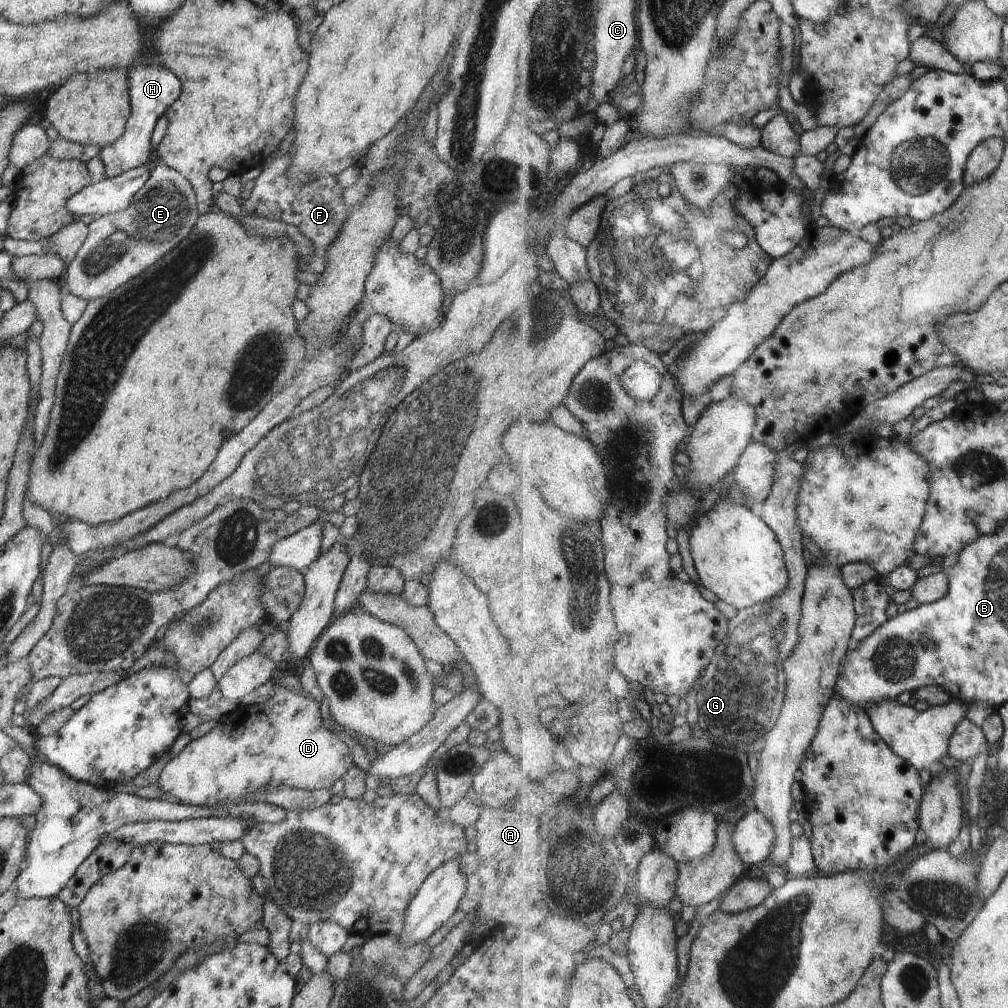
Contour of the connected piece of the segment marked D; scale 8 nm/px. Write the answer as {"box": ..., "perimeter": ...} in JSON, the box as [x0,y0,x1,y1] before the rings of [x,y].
{"box":[158,684,354,807],"perimeter":[[[283,684],[276,688],[275,693],[269,699],[261,704],[256,705],[238,705],[236,710],[224,715],[223,720],[219,721],[208,734],[200,736],[200,738],[192,739],[192,741],[172,760],[164,766],[160,778],[158,779],[158,788],[168,794],[170,801],[178,801],[187,805],[196,805],[200,807],[219,807],[223,804],[236,805],[237,803],[246,803],[244,798],[260,792],[260,790],[268,790],[270,786],[288,786],[288,788],[297,788],[302,790],[322,790],[323,788],[332,788],[332,784],[344,778],[347,770],[354,766],[354,758],[348,745],[344,743],[336,734],[332,733],[323,724],[320,714],[319,703],[307,693],[302,684],[300,692],[292,691]]]}

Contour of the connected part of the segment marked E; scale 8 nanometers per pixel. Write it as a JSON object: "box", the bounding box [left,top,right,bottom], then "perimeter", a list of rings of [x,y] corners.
{"box":[67,163,199,302],"perimeter":[[[162,163],[149,173],[146,184],[122,212],[97,217],[88,225],[84,244],[67,266],[67,292],[86,302],[102,298],[138,278],[188,237],[199,216],[192,186],[178,170]]]}

